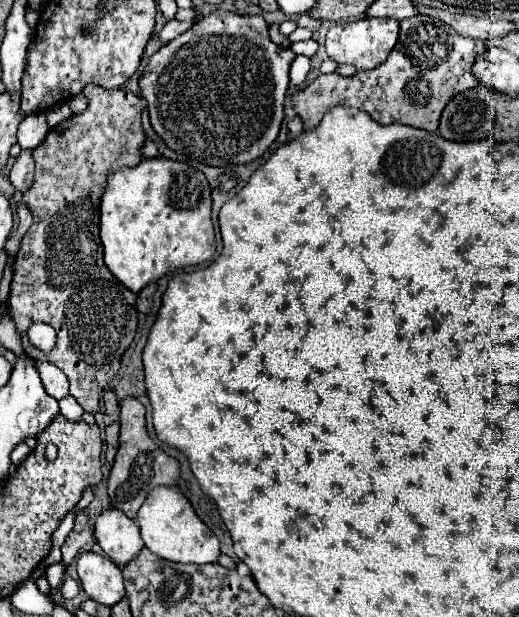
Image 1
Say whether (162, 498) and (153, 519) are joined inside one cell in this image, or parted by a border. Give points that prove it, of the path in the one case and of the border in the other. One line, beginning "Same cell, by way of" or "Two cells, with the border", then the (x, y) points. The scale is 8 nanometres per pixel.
Same cell, by way of (154, 509)

